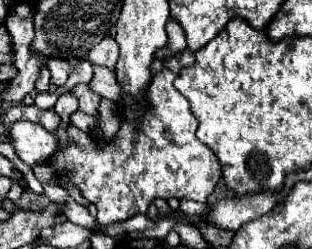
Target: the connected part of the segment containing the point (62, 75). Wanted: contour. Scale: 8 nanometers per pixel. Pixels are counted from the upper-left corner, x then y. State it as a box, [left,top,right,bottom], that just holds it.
[48,59,72,87]

